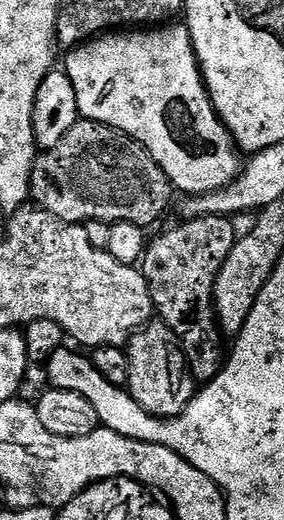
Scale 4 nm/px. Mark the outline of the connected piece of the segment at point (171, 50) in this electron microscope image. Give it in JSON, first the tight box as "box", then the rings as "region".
{"box":[64,31,239,195],"region":[[[111,31],[71,48],[74,57],[65,54],[70,60],[70,70],[64,77],[66,81],[74,77],[68,83],[68,89],[74,92],[72,100],[79,113],[83,109],[86,115],[90,113],[85,120],[135,137],[182,195],[216,191],[238,176],[239,154],[229,144],[217,145],[214,141],[202,141],[194,149],[174,145],[174,137],[166,129],[170,105],[174,101],[186,101],[192,110],[191,124],[197,127],[197,136],[203,139],[210,133],[208,126],[200,126],[204,82],[198,58],[183,34],[181,37],[178,33],[142,32],[146,31]]]}

